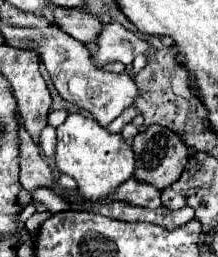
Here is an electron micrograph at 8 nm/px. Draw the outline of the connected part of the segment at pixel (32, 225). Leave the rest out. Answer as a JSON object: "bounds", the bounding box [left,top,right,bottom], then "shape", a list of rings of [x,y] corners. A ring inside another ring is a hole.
{"bounds":[25,212,51,240],"shape":[[[35,212],[27,222],[25,222],[25,226],[27,226],[27,230],[31,232],[31,236],[33,236],[33,240],[35,240],[35,232],[39,230],[39,226],[41,226],[41,222],[43,220],[47,220],[51,216],[51,212]]]}

